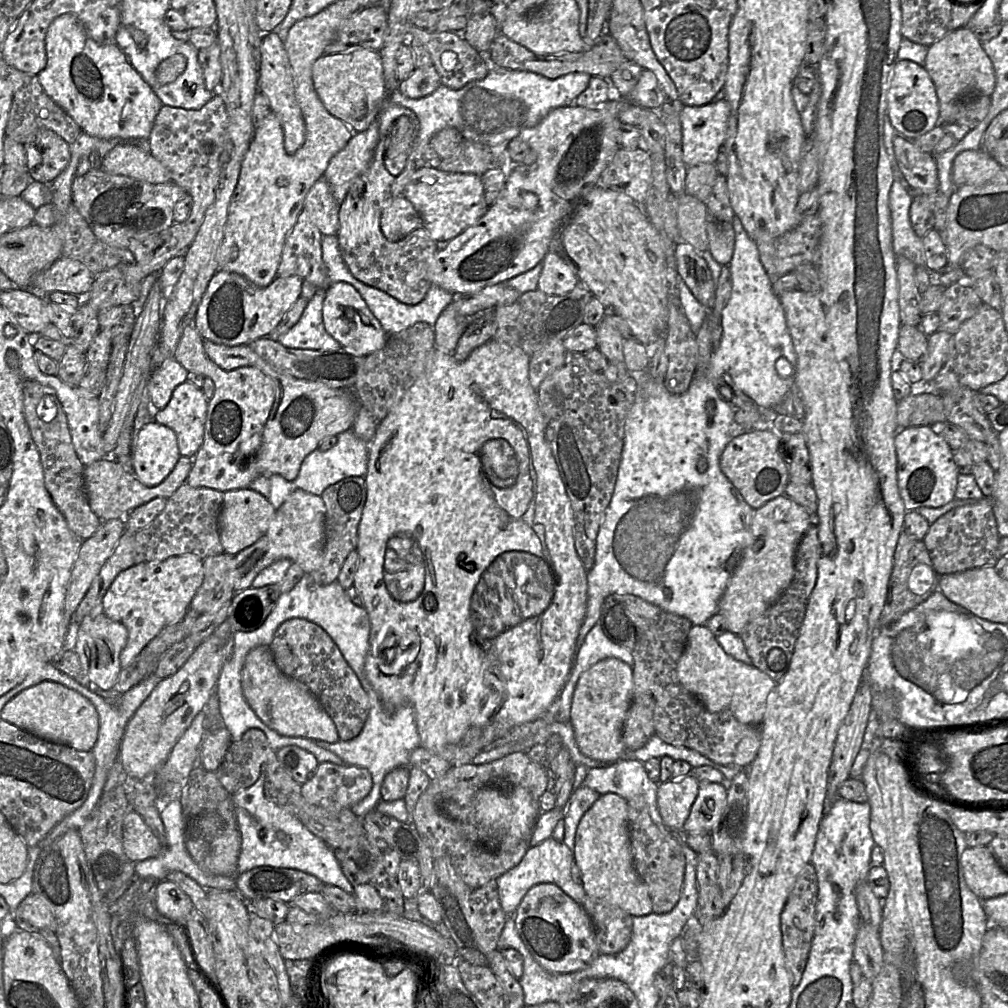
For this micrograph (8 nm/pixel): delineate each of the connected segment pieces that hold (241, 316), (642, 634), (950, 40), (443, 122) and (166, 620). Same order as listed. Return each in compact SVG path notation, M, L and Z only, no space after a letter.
M219 269L207 286L193 325L205 340L227 346L248 345L256 339L268 337L301 296L303 281L296 275L284 278L277 276L269 286L258 287L240 274Z
M611 594L603 601L598 624L609 640L626 648L633 656L634 698L640 694L653 696L655 700L653 717L655 736L673 746L693 749L716 764L739 766L746 769L750 767L761 746L760 727L742 724L727 712L710 712L697 696L681 685L677 677L677 665L684 653L689 632L693 627L687 618L668 612L637 596Z
M962 27L951 31L928 47L924 68L932 79L939 101L939 123L955 123L962 114L962 103L974 96L991 96L995 72L982 43L973 29Z
M491 66L484 79L472 81L458 90L440 85L432 94L412 99L396 88L388 94L388 103L402 106L417 117L419 131L423 131L417 143L418 160L432 137L447 127L457 129L464 140L489 147L509 142L522 130L537 125L553 109L573 105L577 96L588 87L590 79L591 75L580 72L548 79L532 72Z
M196 555L135 563L117 575L103 597L103 610L107 617L122 623L127 629L127 642L120 654L122 669L130 665L165 627L185 616L203 580L203 560Z

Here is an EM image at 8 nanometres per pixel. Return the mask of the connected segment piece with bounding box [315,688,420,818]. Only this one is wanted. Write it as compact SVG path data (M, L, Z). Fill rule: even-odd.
M365 690L369 696L370 711L361 732L352 740L334 743L315 741L315 743L336 754L344 764L366 768L372 776L372 789L370 793L352 808L358 816L366 815L374 810L381 799L381 785L387 773L398 767L409 767L411 752L420 746L420 737L416 726L414 709L404 705L394 712L388 712L379 699L378 694L372 690Z

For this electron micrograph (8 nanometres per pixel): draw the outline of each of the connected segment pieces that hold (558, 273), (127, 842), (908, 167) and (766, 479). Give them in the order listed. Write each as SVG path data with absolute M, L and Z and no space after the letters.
M548 251L542 264L537 289L547 295L560 296L567 294L579 282L574 268L555 252Z
M129 811L123 824L123 848L130 860L141 862L156 857L162 849L162 843L141 815Z
M893 137L897 164L906 183L917 193L931 194L939 190L940 182L934 155L920 151L911 141Z
M770 427L747 431L732 439L721 455L720 467L744 500L755 510L783 495L790 481L780 439Z

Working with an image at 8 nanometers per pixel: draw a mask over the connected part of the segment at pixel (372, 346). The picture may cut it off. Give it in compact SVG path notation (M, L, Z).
M346 282L330 283L325 289L323 322L326 331L340 343L342 349L356 356L367 356L382 349L389 335L370 311L359 292Z

